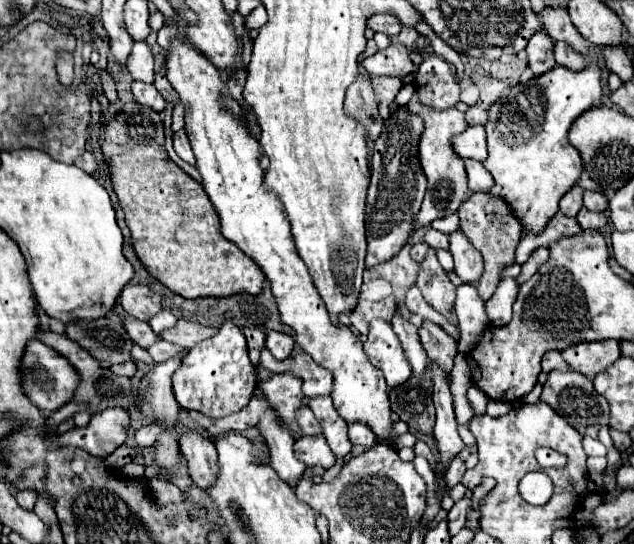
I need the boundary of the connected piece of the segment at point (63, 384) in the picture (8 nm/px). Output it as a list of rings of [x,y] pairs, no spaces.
[[[29,339],[21,357],[21,389],[23,393],[31,399],[31,403],[35,403],[43,413],[53,413],[55,409],[63,407],[65,403],[71,401],[75,387],[79,385],[79,375],[75,373],[75,369],[69,365],[69,361],[65,361],[65,357],[61,357],[59,353],[55,353],[55,349],[47,347],[45,343],[41,343],[39,339]]]

